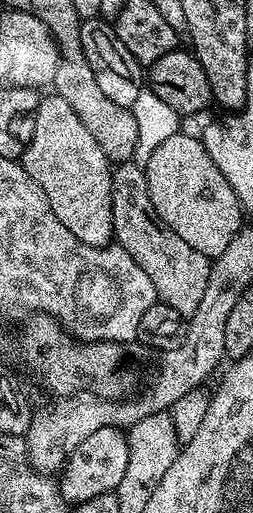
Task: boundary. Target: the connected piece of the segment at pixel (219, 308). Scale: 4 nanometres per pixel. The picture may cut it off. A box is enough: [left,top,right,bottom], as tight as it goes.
[25,292,235,475]

